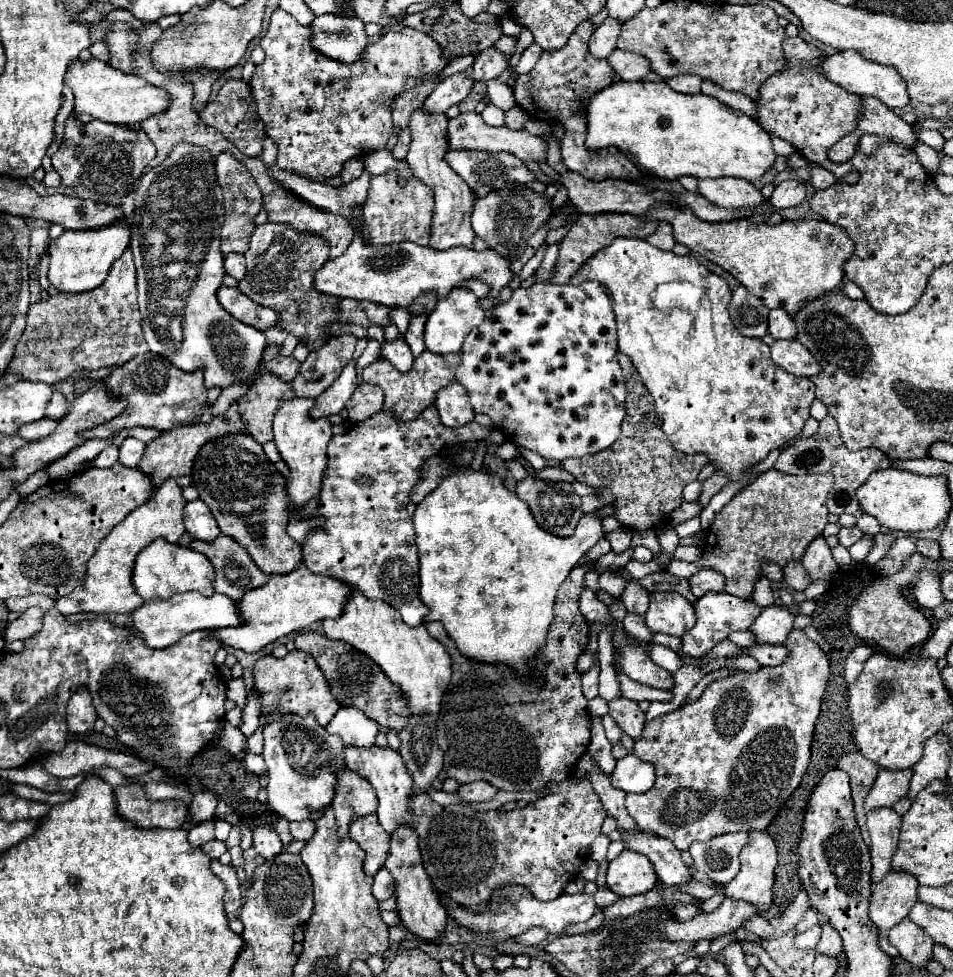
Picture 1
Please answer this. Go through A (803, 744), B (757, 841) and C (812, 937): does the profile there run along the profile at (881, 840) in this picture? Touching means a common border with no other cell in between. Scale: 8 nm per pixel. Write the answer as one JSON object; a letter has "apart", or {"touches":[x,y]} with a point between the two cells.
{"A":"apart","B":"apart","C":"apart"}

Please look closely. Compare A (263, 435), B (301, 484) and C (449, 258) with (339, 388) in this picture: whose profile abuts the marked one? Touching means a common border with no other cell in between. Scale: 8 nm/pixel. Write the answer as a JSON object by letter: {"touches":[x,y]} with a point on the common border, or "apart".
{"A":"apart","B":{"touches":[312,416]},"C":"apart"}

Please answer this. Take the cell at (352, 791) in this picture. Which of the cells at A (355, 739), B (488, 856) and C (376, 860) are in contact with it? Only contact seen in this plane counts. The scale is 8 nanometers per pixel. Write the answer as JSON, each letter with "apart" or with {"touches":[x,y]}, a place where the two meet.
{"A":"apart","B":{"touches":[368,781]},"C":{"touches":[355,817]}}

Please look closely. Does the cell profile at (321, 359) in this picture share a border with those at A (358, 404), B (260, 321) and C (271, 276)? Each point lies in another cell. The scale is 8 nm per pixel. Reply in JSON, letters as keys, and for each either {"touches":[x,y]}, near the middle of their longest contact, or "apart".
{"A":"apart","B":"apart","C":{"touches":[321,345]}}

